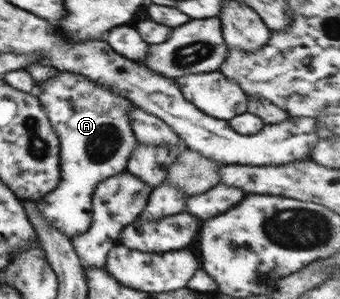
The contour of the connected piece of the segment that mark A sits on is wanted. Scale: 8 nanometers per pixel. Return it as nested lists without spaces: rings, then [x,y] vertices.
[[[59,71],[58,75],[44,82],[43,90],[37,95],[40,103],[47,111],[48,119],[59,139],[59,162],[61,178],[56,189],[49,191],[42,199],[36,201],[40,215],[51,227],[61,231],[70,239],[86,233],[92,223],[92,196],[96,186],[105,179],[126,171],[127,163],[132,150],[138,145],[133,134],[129,113],[136,108],[135,105],[101,88],[95,81],[79,73]]]

